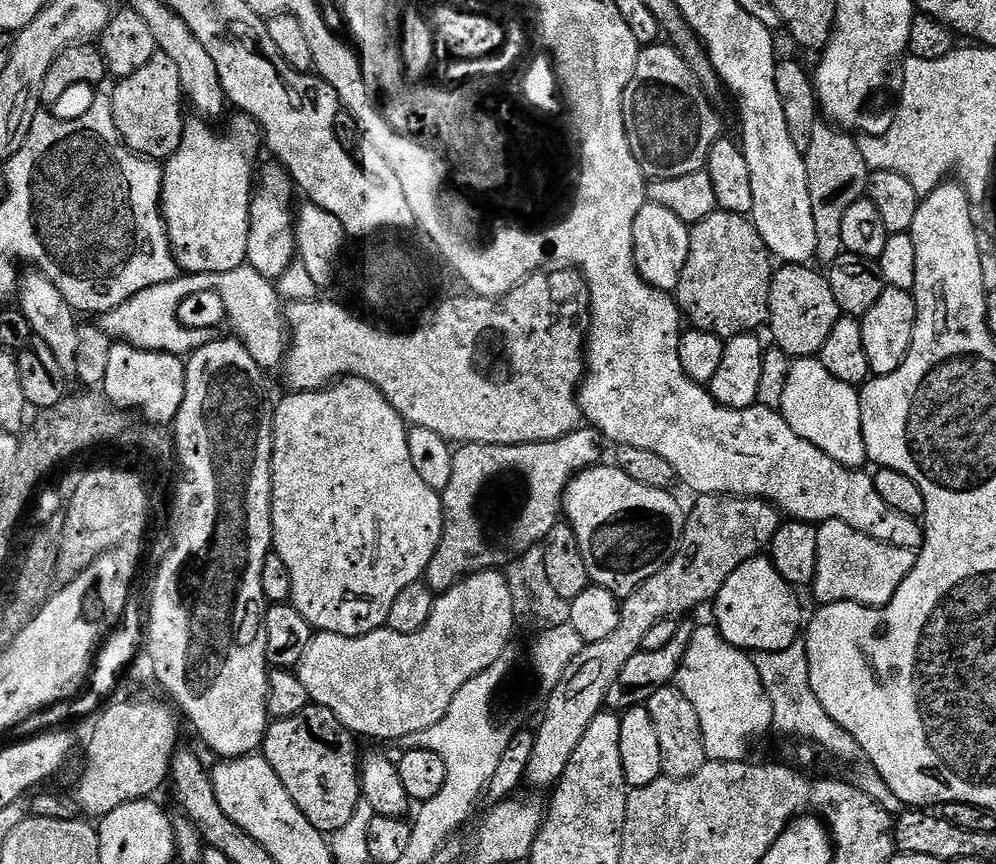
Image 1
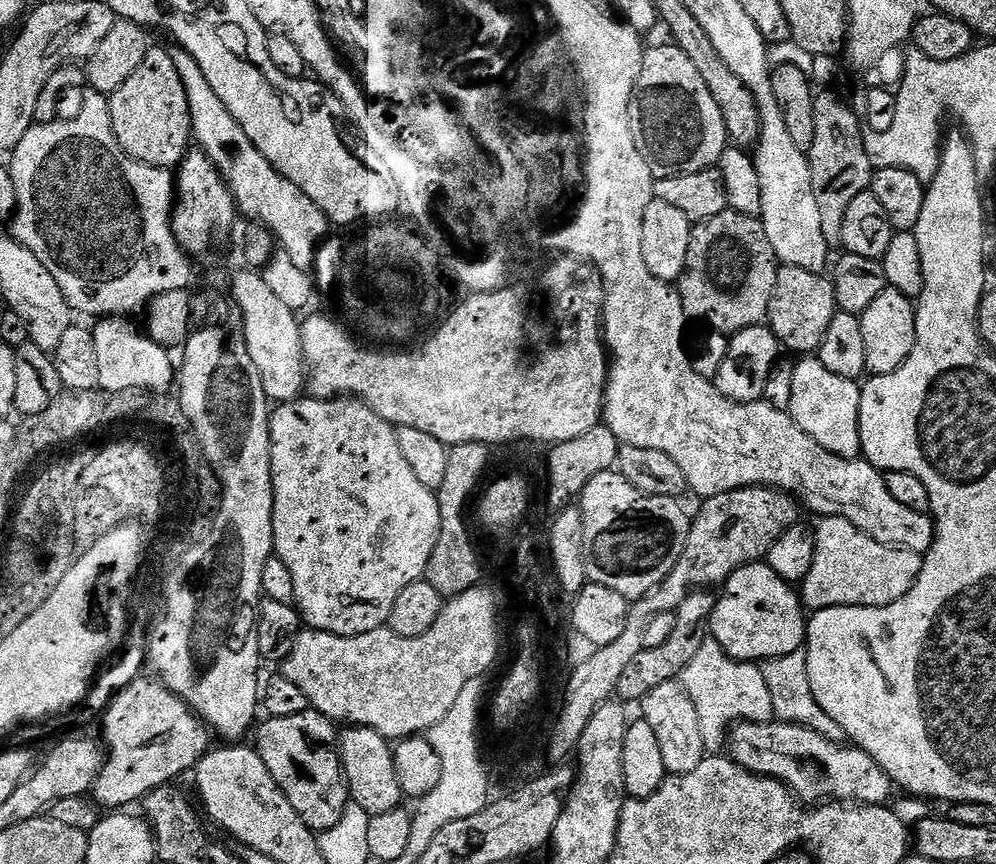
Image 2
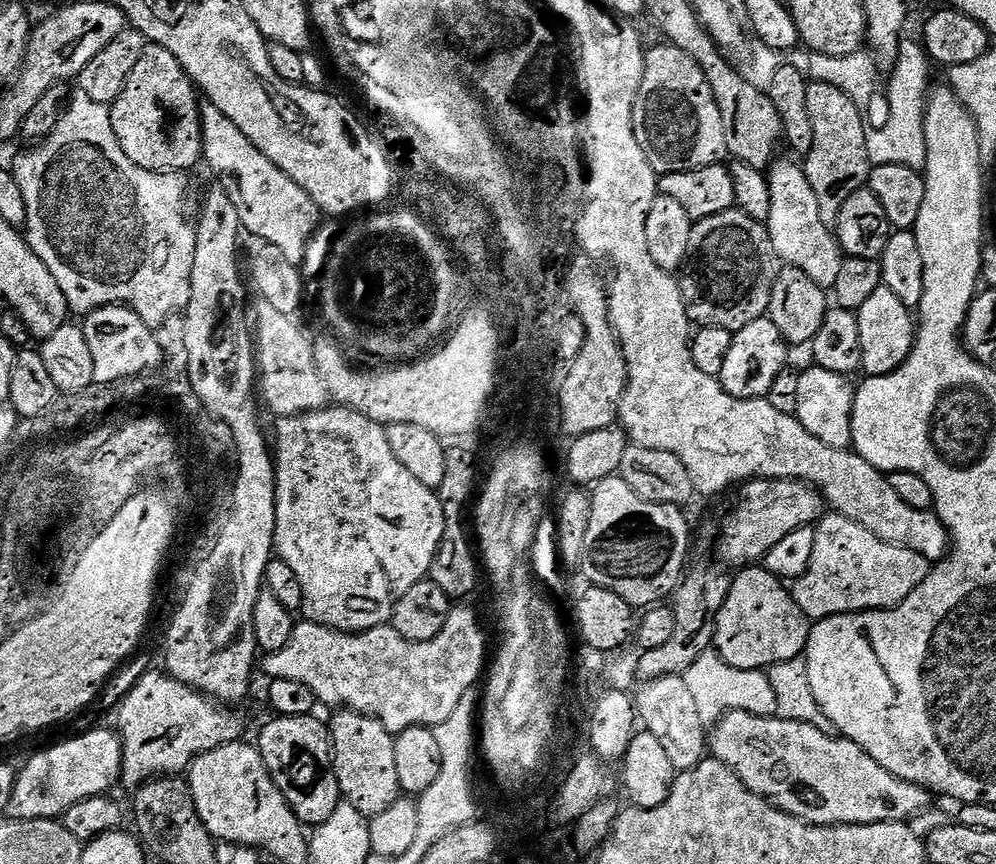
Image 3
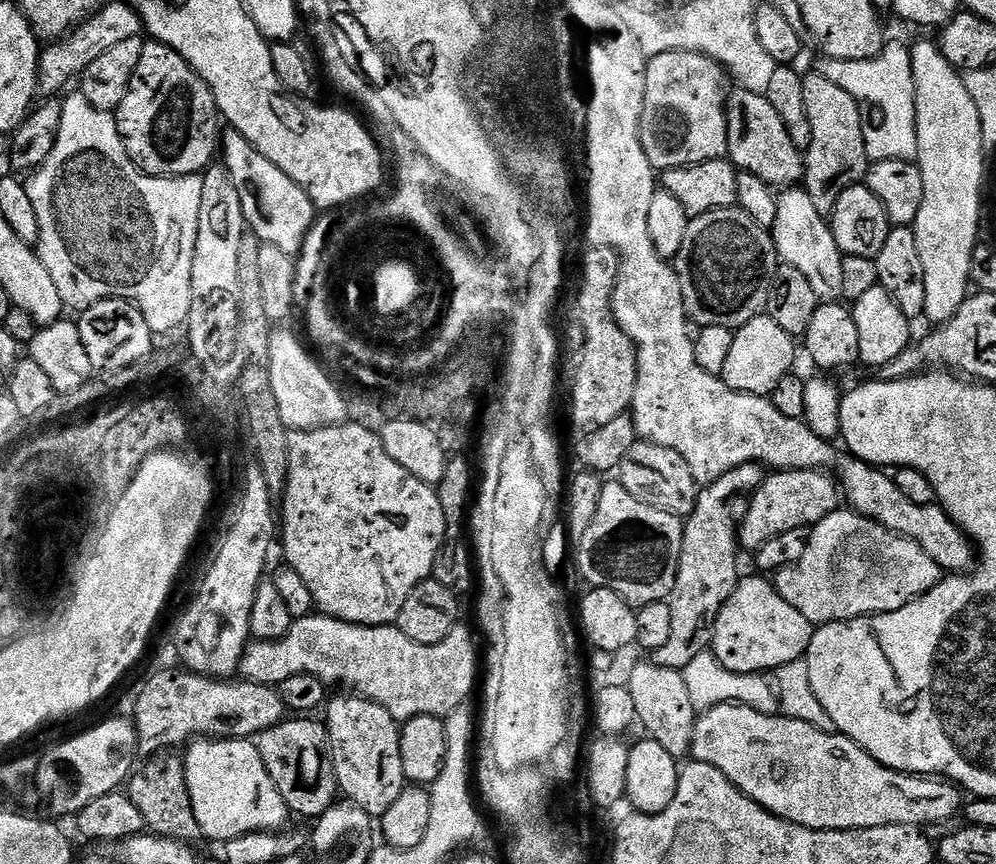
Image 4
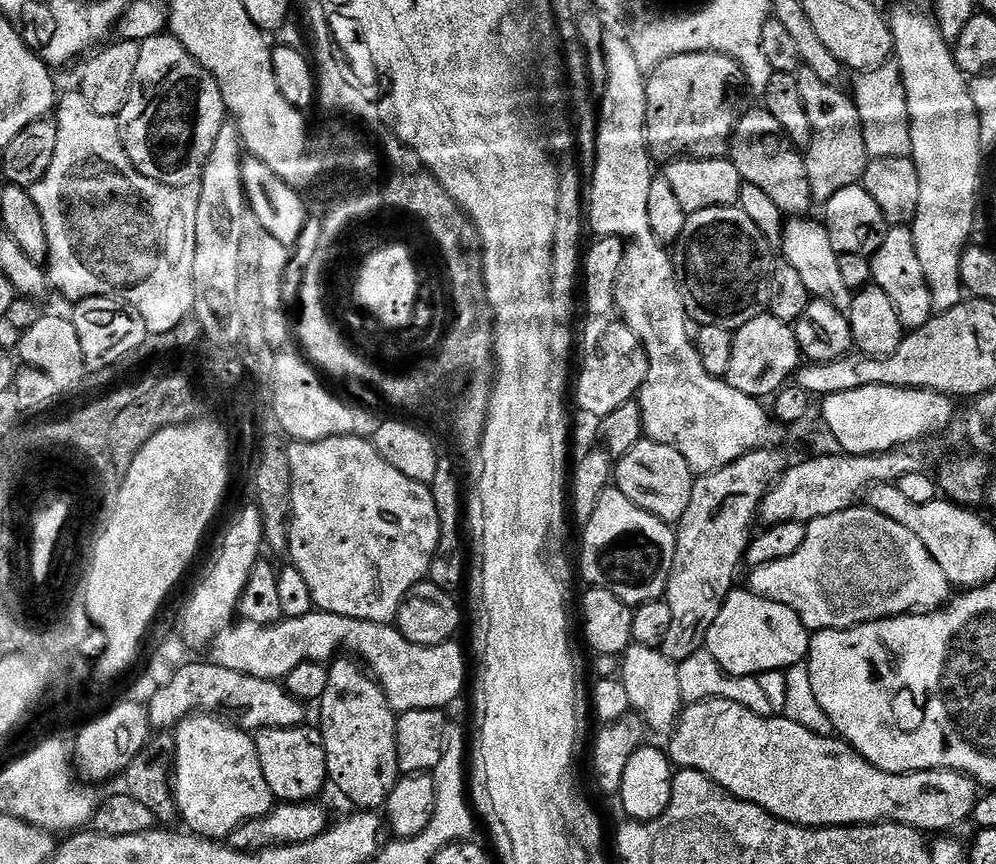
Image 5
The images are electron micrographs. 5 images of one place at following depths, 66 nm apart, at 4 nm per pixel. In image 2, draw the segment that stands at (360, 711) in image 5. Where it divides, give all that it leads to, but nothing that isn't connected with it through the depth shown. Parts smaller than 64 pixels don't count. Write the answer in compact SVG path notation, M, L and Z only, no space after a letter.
M345 727L339 737L340 762L345 769L356 768L356 773L347 777L348 794L353 805L361 807L369 816L386 814L386 810L394 810L401 807L405 799L403 790L398 786L398 774L394 774L394 748L389 741L384 739L369 728Z

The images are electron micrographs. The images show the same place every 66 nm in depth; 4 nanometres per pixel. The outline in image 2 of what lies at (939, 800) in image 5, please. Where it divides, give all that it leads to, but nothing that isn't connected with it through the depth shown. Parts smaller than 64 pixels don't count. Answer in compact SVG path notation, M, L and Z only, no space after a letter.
M741 722L730 732L730 756L757 776L780 780L797 800L808 806L819 806L825 802L884 806L893 799L892 779L880 769L874 758L870 758L870 754L844 742L827 740L822 734L802 725Z

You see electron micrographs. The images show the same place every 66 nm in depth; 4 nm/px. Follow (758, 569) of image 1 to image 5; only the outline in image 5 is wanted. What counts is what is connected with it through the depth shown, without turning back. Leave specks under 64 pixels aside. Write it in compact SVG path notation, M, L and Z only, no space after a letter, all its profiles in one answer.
M733 590L726 598L714 626L708 631L706 651L731 676L755 676L764 672L782 672L805 663L810 633L790 606L767 600L751 590Z

